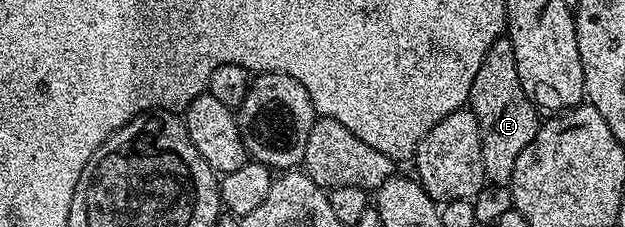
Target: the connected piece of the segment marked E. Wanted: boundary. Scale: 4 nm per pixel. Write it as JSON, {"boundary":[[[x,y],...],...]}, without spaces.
{"boundary":[[[507,36],[499,37],[487,52],[483,64],[479,68],[479,76],[475,76],[475,84],[471,84],[471,92],[467,103],[473,111],[475,120],[479,120],[481,147],[483,148],[483,168],[486,179],[497,186],[509,184],[515,172],[515,162],[519,152],[535,140],[537,130],[542,124],[538,107],[523,92],[523,84],[519,80],[519,68],[515,64],[515,48]]]}

